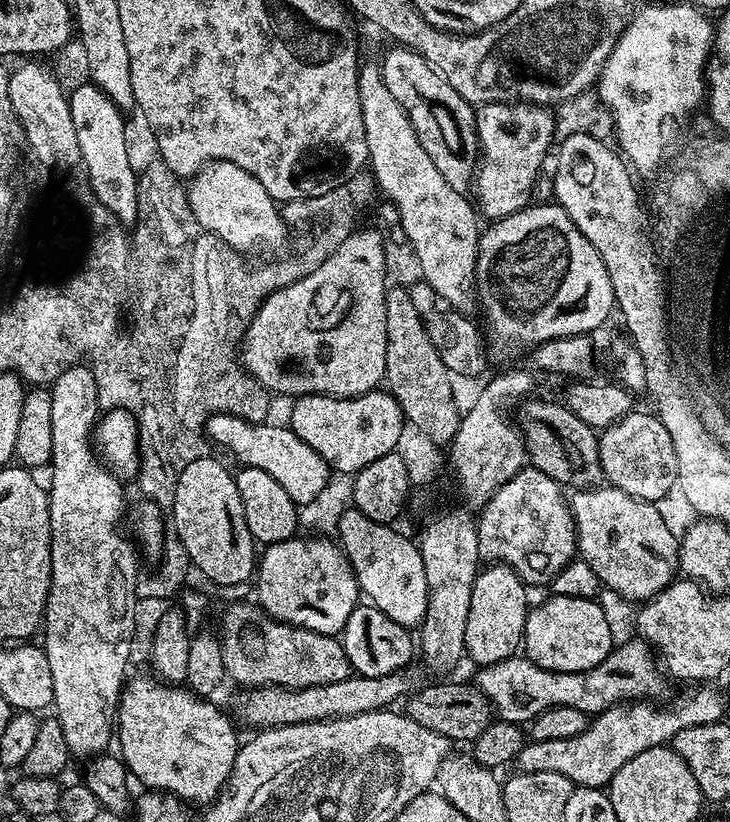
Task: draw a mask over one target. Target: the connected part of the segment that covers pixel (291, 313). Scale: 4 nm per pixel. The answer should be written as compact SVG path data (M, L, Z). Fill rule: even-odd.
M361 227L320 262L299 284L264 299L240 342L240 363L251 379L275 395L354 398L375 392L384 380L388 341L384 236L376 228Z

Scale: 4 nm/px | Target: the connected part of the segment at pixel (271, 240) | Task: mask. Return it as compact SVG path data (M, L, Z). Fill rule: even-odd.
M214 160L204 165L195 176L187 181L188 205L204 227L227 247L241 254L251 248L280 248L284 244L286 225L280 216L277 201L266 194L266 186L258 182L242 166L234 166L229 160Z

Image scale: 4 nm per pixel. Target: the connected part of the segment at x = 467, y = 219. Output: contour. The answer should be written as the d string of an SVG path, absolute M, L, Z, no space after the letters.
M365 59L360 65L358 76L358 98L362 106L362 126L366 126L366 146L371 173L375 176L379 191L385 192L392 199L392 204L400 215L400 228L416 255L416 264L424 275L421 276L423 283L429 284L437 297L452 307L449 309L468 310L464 308L470 307L472 300L474 304L476 255L482 231L477 209L465 193L454 190L454 186L450 186L450 182L442 178L442 173L438 171L438 166L434 166L430 154L422 150L422 142L418 142L418 134L414 134L414 126L410 126L410 118L406 118L406 110L402 110L402 105L394 99L394 94L386 90L380 66L379 59Z

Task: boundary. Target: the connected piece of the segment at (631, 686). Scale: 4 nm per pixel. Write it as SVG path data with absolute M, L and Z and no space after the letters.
M643 638L635 639L628 640L625 644L617 643L605 660L598 662L598 666L594 666L585 672L546 670L542 666L535 664L533 660L529 660L527 656L517 654L497 664L481 667L477 671L480 673L474 677L474 683L476 687L482 690L482 694L486 694L486 698L492 703L495 715L499 719L521 726L527 725L535 720L538 714L542 714L554 706L574 706L574 710L582 710L589 714L599 714L608 708L613 708L616 704L625 702L659 701L661 699L659 696L664 692L665 673L658 663L658 657L652 645Z

